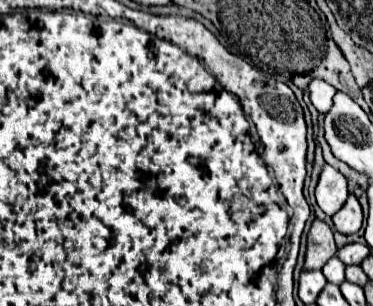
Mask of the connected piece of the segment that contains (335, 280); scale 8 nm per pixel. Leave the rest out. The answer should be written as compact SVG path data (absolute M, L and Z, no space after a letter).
M332 256L332 258L328 260L328 264L324 264L322 272L324 272L326 280L332 282L332 284L338 284L338 286L340 286L340 284L344 282L344 264L342 264L336 256Z

